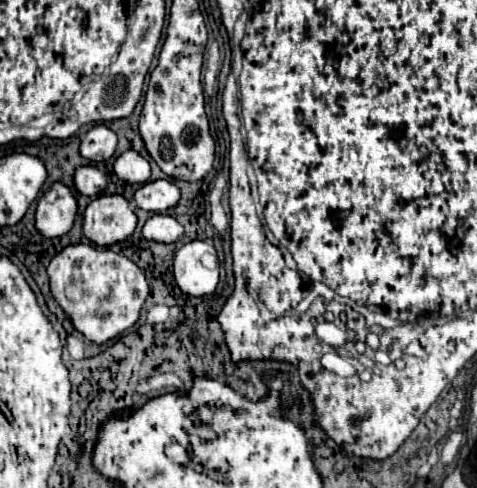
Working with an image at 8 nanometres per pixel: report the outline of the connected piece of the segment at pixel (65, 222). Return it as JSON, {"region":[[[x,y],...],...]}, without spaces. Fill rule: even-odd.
{"region":[[[53,183],[37,203],[35,227],[47,239],[61,237],[73,227],[75,215],[77,201],[71,191],[63,183]]]}

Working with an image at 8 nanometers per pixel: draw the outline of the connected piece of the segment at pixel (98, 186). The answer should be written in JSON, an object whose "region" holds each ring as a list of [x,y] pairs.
{"region":[[[85,165],[75,171],[75,189],[85,197],[95,197],[97,193],[103,193],[107,187],[105,173],[99,167]]]}

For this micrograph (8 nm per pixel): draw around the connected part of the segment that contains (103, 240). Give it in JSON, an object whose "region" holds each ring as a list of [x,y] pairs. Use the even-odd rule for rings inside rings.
{"region":[[[101,195],[83,211],[83,235],[99,247],[111,247],[127,239],[135,225],[137,217],[121,195]]]}

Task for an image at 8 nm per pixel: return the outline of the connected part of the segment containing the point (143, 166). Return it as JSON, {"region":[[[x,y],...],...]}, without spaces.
{"region":[[[125,151],[121,153],[115,163],[113,163],[113,171],[121,181],[127,183],[145,183],[151,175],[151,165],[149,161],[145,161],[137,151]]]}

